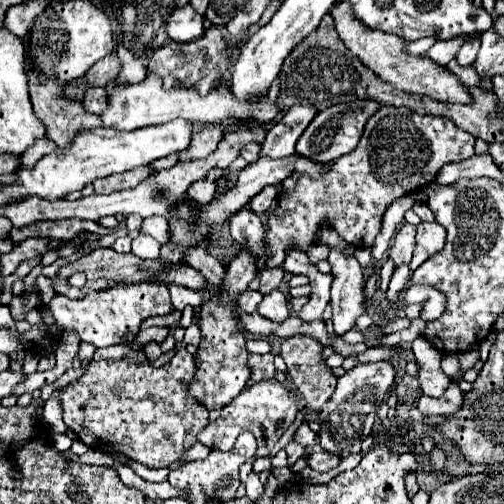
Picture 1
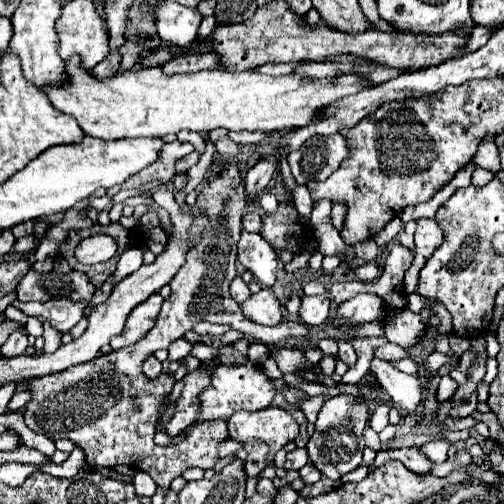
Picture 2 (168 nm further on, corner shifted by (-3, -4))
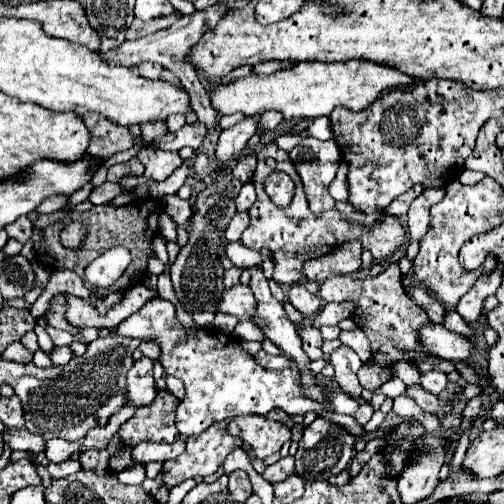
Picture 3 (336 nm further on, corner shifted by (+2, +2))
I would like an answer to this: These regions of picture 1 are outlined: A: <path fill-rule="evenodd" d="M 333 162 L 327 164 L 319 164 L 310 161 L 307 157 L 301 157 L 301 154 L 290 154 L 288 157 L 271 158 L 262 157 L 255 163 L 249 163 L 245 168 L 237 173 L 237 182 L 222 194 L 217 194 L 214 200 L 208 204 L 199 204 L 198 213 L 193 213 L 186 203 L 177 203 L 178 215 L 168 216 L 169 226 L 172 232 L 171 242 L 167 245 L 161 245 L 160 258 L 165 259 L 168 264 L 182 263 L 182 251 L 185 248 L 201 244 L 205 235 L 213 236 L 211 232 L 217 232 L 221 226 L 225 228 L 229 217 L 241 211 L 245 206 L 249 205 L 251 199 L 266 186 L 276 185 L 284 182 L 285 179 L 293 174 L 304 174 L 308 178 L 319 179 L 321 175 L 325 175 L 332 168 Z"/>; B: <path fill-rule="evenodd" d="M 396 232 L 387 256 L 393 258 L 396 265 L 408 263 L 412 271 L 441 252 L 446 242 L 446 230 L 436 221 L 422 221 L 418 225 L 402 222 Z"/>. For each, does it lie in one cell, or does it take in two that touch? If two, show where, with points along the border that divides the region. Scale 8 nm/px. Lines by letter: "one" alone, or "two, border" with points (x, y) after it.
A: one
B: two, border (417, 225), (415, 247), (410, 260), (407, 262)

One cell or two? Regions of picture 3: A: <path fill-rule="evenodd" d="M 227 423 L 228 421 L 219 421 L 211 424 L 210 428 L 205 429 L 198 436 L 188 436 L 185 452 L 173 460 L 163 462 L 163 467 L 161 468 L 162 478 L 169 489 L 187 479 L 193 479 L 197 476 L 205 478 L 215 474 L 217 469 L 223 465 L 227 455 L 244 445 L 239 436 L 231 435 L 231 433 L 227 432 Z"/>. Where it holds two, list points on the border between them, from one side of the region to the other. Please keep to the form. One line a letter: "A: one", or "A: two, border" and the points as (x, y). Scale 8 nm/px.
A: one

